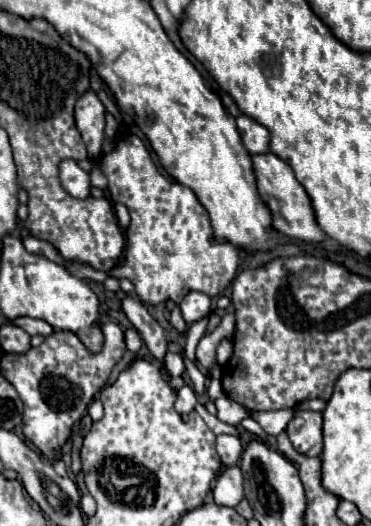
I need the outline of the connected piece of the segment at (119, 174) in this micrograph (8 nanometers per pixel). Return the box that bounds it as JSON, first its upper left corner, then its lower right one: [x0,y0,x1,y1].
[98,138,238,304]

